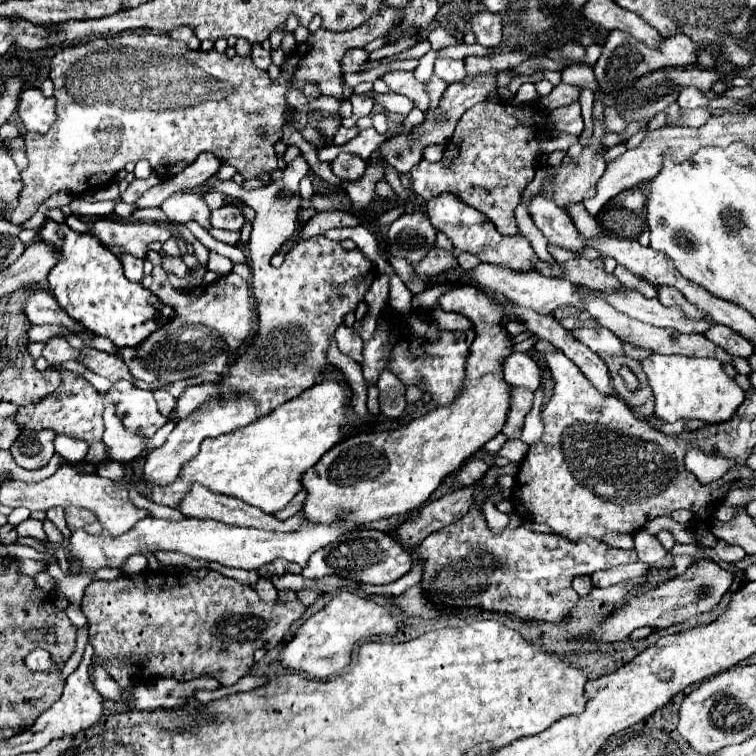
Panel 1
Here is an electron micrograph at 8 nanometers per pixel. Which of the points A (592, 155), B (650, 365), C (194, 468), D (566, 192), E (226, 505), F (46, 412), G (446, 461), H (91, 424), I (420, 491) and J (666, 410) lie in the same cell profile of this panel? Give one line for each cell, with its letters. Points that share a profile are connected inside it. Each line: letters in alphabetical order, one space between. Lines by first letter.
A D
B J
C
E
F H
G I

